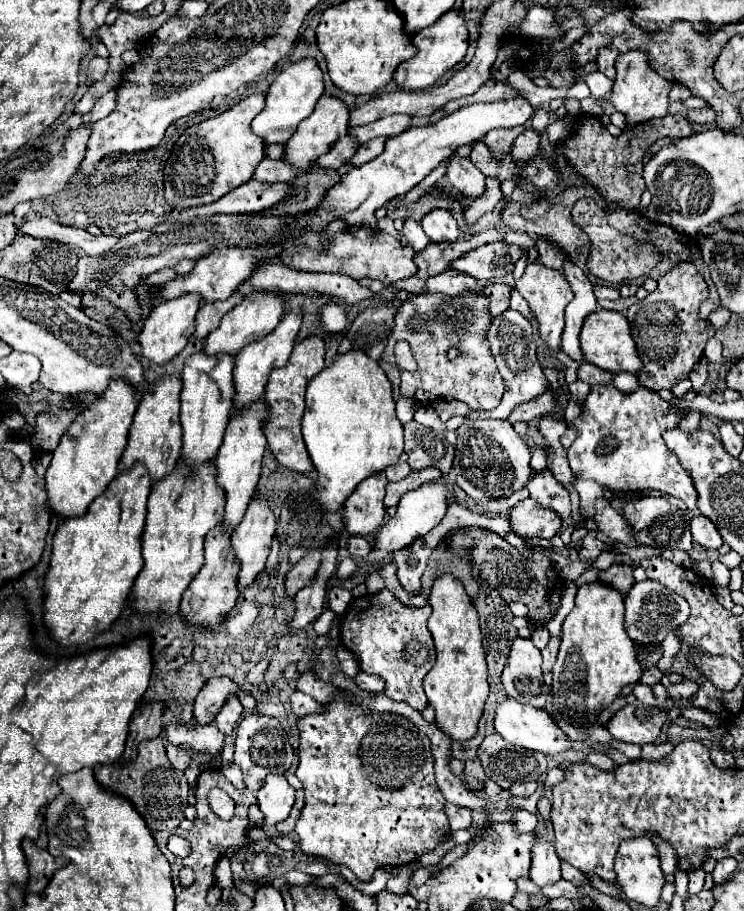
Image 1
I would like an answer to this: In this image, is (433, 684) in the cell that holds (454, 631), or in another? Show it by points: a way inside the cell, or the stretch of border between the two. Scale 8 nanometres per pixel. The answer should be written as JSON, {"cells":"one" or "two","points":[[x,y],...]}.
{"cells":"one","points":[[443,669]]}

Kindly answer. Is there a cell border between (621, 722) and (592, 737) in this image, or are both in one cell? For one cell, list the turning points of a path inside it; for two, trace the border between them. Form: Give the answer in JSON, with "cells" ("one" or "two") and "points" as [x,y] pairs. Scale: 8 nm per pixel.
{"cells":"two","points":[[607,725],[608,731],[613,735],[613,738],[618,739],[618,741],[623,741],[624,743],[627,743],[631,746]]}

